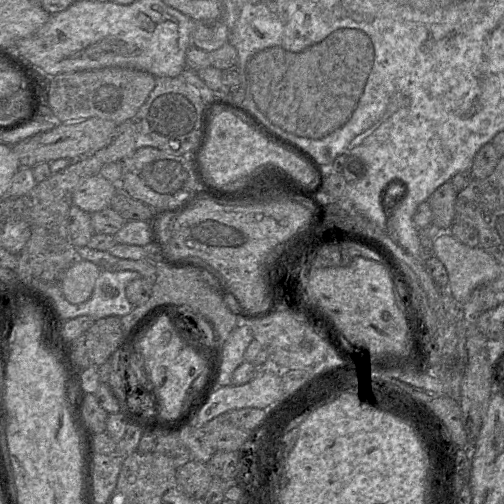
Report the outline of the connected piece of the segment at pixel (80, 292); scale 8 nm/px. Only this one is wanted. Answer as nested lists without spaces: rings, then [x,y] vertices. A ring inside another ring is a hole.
[[[78,259],[64,273],[61,288],[71,304],[86,302],[92,295],[100,269],[94,263]]]

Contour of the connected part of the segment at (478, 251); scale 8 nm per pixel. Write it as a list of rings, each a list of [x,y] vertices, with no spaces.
[[[443,233],[433,239],[433,250],[434,256],[442,262],[448,273],[446,291],[458,305],[464,304],[477,287],[495,280],[503,272],[496,259],[480,246],[469,247],[449,233]]]

